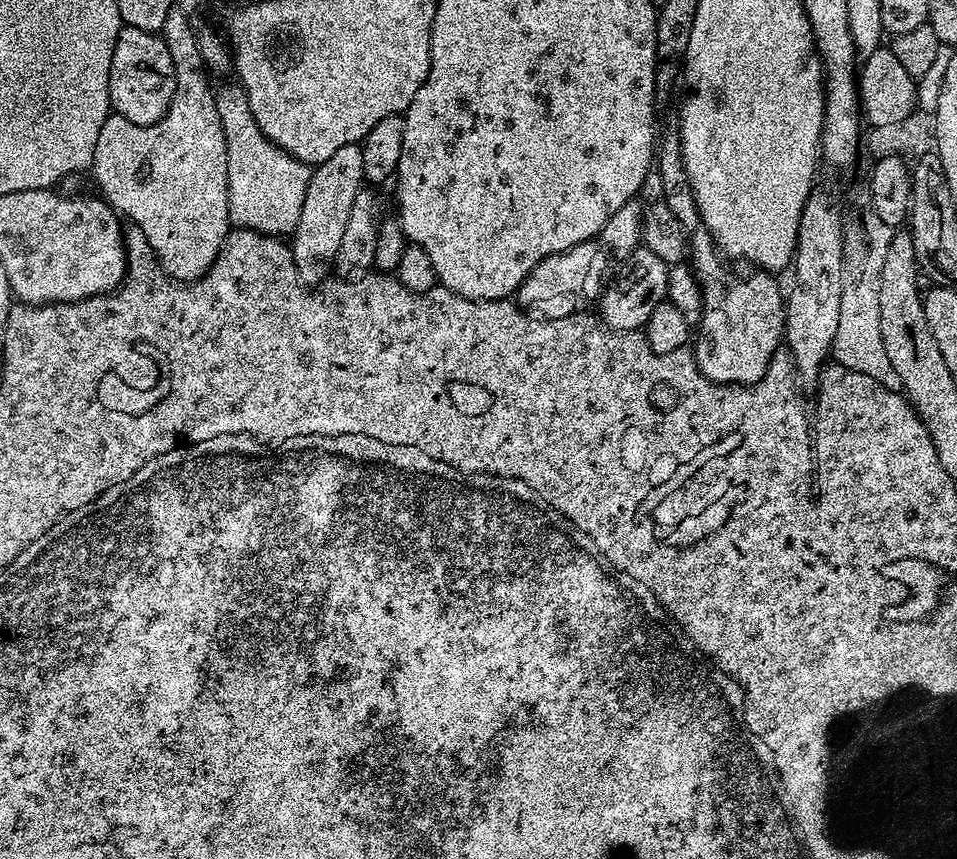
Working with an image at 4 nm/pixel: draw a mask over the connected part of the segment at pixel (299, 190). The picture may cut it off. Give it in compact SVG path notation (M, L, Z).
M231 82L224 89L216 92L216 105L218 106L218 118L222 118L222 126L226 134L226 170L228 171L228 218L236 228L249 228L255 232L261 232L264 236L274 236L277 238L287 237L296 231L298 226L298 218L302 214L302 202L306 199L306 186L308 185L308 177L310 175L309 165L303 164L301 160L293 158L291 152L283 152L274 142L270 142L262 134L262 130L258 126L258 122L254 118L254 114L250 108L248 95L244 93L244 89L239 83Z

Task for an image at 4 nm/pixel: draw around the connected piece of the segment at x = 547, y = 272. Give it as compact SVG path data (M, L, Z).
M595 239L582 242L565 252L552 254L534 266L534 270L520 283L520 289L514 294L515 303L523 311L546 320L583 313L604 295L606 281L609 279L608 260L608 249Z

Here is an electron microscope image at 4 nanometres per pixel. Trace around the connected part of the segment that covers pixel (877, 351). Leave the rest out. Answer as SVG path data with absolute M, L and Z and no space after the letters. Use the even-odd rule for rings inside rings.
M865 214L861 220L852 219L844 225L844 285L838 314L838 334L834 334L831 359L844 368L874 378L882 386L900 388L900 379L890 366L886 346L882 346L882 326L878 314L878 290L882 290L882 265L886 250L892 245L893 229L882 218Z

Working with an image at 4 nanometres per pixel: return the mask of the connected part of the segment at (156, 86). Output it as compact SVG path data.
M121 27L118 42L114 46L114 58L110 62L110 102L115 115L126 118L135 124L157 124L168 112L170 102L176 93L176 62L166 46L163 35Z

